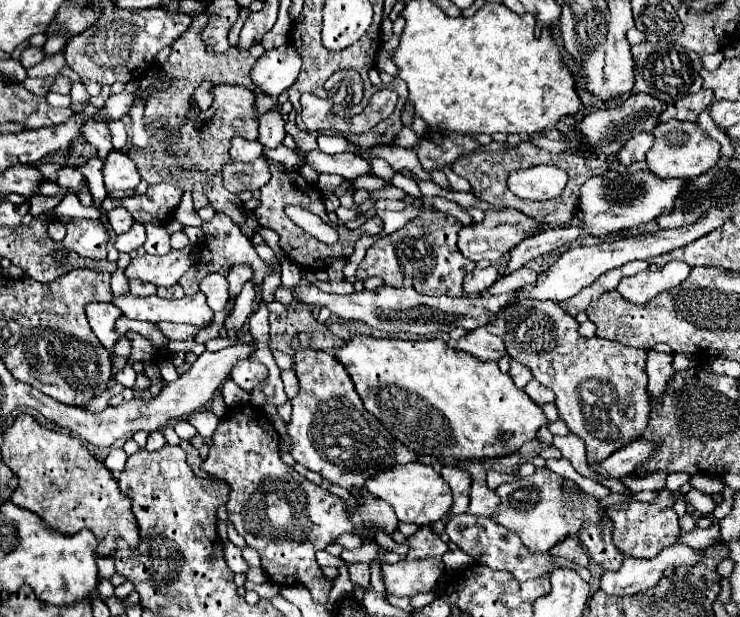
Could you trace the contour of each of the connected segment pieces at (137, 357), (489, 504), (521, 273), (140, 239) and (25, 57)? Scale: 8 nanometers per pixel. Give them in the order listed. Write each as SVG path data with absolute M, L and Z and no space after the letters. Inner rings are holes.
M134 332L126 334L132 345L132 352L129 361L152 361L156 357L157 349L142 335Z
M478 481L472 483L470 509L468 509L472 515L492 517L492 513L498 509L498 505L500 505L500 497L496 495L496 491L488 489L486 485L480 485Z
M522 267L522 269L518 269L516 273L508 275L508 277L506 277L506 283L494 283L494 285L488 289L488 295L496 295L496 293L506 293L506 291L520 289L520 287L524 287L524 285L528 285L528 283L536 283L536 279L538 279L536 271L532 271L532 269L528 269L528 267Z
M134 223L132 229L124 235L118 235L116 241L114 241L114 247L120 251L120 253L130 253L138 247L144 245L144 239L146 239L146 231L140 223Z
M28 47L28 49L24 49L24 53L20 55L20 63L24 65L24 69L30 69L30 67L38 65L42 59L44 59L44 53L42 53L42 49L38 49L38 47Z

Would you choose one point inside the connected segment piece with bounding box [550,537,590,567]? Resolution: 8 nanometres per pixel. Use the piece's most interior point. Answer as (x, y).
(571, 549)

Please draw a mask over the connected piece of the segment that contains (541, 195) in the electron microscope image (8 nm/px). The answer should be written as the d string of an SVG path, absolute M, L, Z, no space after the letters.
M540 165L512 171L508 175L508 189L520 199L548 201L558 197L568 183L568 173L554 165Z

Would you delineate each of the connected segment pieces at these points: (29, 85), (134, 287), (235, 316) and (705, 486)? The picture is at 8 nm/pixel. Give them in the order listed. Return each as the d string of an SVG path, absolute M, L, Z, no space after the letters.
M27 77L21 84L30 92L37 96L46 96L50 92L54 77L30 78Z
M130 279L130 293L140 295L140 297L146 297L146 295L154 295L156 293L156 287L152 283L144 283L144 281Z
M246 283L236 299L234 305L234 313L226 319L226 329L242 329L242 325L248 321L248 317L252 315L252 303L256 299L256 289L254 285Z
M702 473L692 477L690 485L696 487L698 491L702 491L702 493L720 493L724 489L724 483L721 479L702 475Z

